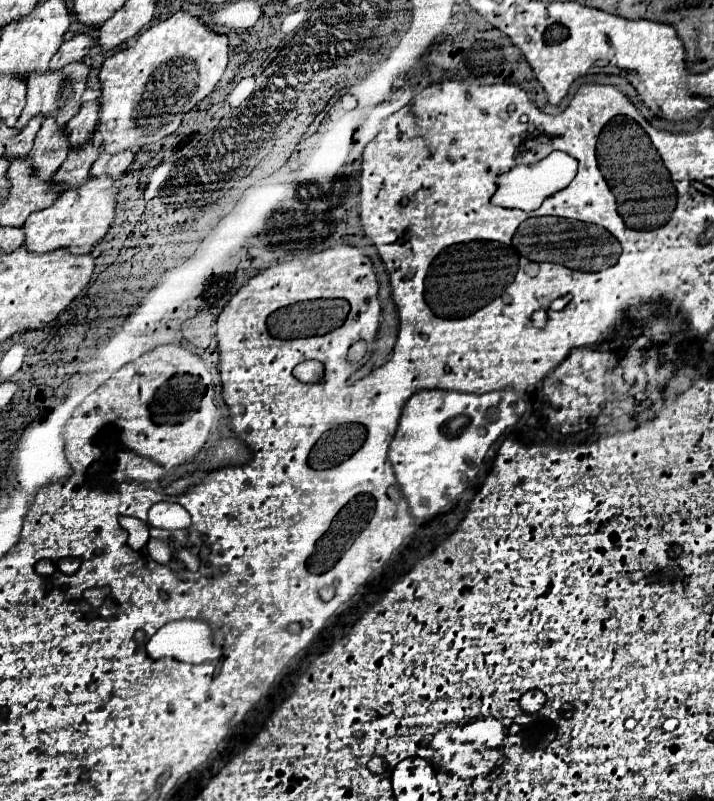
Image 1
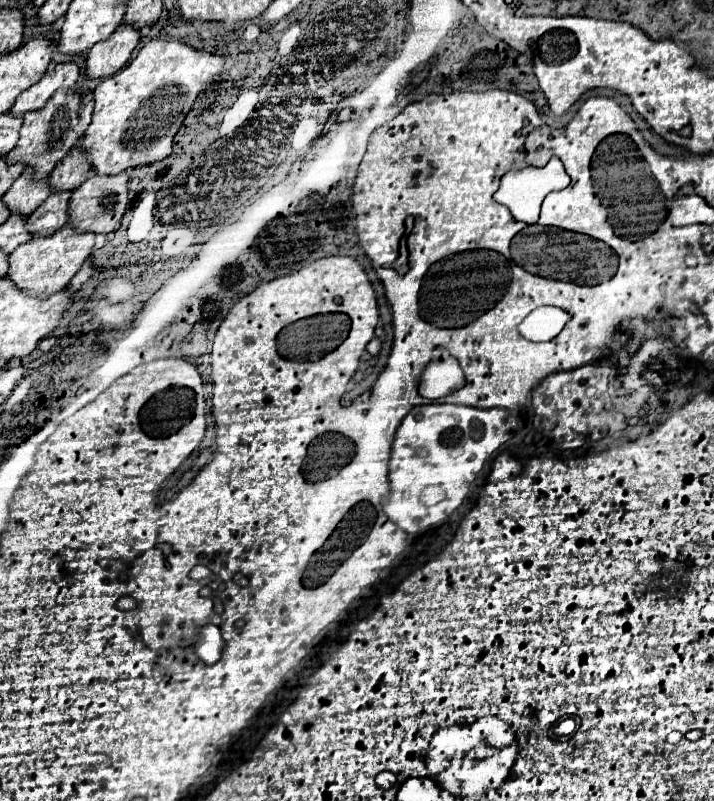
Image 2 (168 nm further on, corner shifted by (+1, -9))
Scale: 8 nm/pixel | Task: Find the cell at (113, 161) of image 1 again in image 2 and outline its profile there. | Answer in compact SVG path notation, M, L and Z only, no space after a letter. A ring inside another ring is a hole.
M127 172L115 174L115 176L91 176L87 178L81 188L77 188L71 194L71 212L69 220L81 230L91 230L91 232L111 232L111 222L121 222L125 210L127 210L127 182L129 176Z

